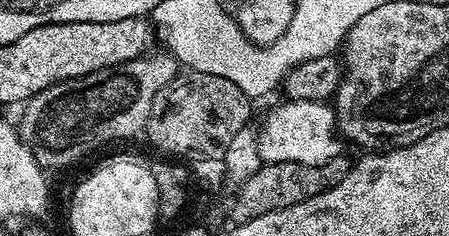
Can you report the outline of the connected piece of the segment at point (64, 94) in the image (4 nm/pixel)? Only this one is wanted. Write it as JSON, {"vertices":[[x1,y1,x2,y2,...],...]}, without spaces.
{"vertices":[[150,51,144,57,91,75,60,81,24,102,19,132,42,169,65,169,108,141,121,141,144,130,155,95,179,72,179,62,172,53,157,52]]}

